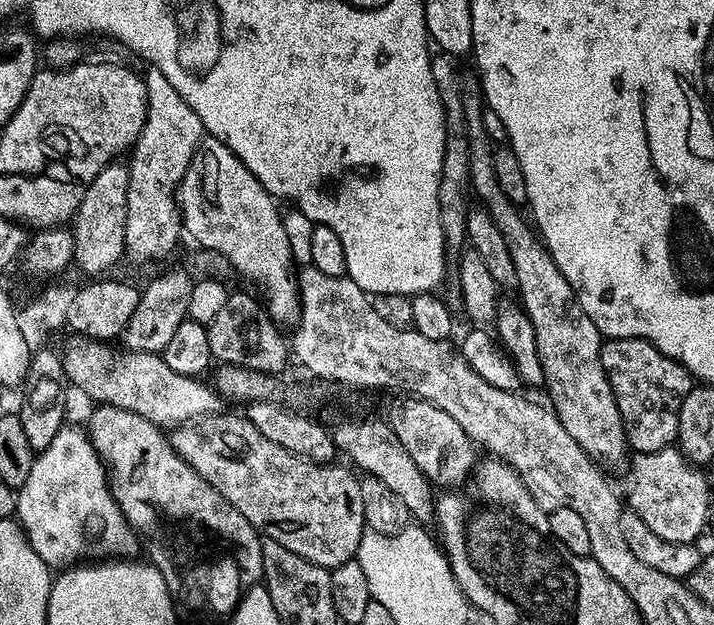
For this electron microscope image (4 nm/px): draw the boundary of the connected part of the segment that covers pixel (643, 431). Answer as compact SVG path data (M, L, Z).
M638 338L605 339L600 345L602 370L606 370L606 378L610 382L610 390L614 390L614 402L618 402L618 414L622 414L622 426L628 439L628 447L633 453L653 452L676 444L678 434L678 414L682 410L682 402L686 394L694 387L694 377L674 358L662 354L650 342Z

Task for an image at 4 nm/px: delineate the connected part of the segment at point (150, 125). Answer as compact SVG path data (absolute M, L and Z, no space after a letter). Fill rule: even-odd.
M155 90L148 93L148 109L145 114L144 131L130 149L132 164L127 171L128 201L125 206L125 257L144 264L156 260L170 251L176 239L182 236L180 209L171 196L172 180L183 178L184 171L194 150L205 135L198 114L177 92L169 91L168 100Z

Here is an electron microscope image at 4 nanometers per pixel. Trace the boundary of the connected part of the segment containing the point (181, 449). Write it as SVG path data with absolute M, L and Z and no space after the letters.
M236 414L236 416L224 415L205 416L203 420L194 420L191 424L175 425L170 432L173 450L207 484L214 486L214 490L218 490L218 494L222 494L222 498L226 498L226 502L230 502L230 506L234 506L234 510L238 510L238 514L242 514L242 518L246 518L246 522L253 524L261 537L278 542L278 546L286 546L286 550L294 550L294 554L306 558L306 562L314 562L318 566L329 570L336 568L339 564L346 563L347 560L353 559L360 545L360 540L364 537L366 531L359 479L355 475L352 477L344 468L336 468L337 465L335 463L315 464L313 460L303 460L301 456L295 456L290 450L282 450L282 446L274 446L274 442L270 442L270 438L265 438L263 434L258 434L258 430L254 430L254 426L250 426L250 422L242 414Z

